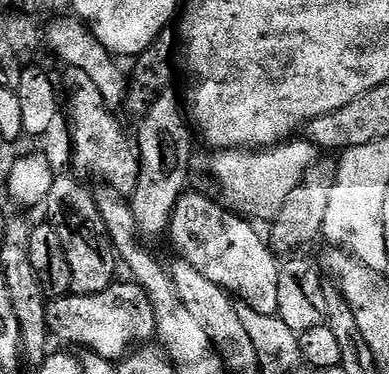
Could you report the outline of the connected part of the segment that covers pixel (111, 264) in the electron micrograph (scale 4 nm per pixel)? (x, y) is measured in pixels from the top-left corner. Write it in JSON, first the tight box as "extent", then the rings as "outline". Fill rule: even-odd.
{"extent":[45,174,117,295],"outline":[[[56,174],[45,200],[46,218],[61,233],[61,243],[65,245],[65,255],[69,257],[69,269],[73,273],[72,292],[76,295],[96,295],[116,282],[117,256],[109,229],[101,217],[97,195],[83,184],[86,182],[82,178],[71,175]]]}

